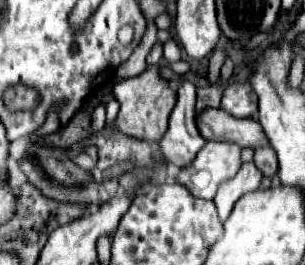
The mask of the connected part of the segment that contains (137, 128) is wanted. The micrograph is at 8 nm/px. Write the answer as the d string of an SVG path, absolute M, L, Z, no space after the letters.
M151 67L137 77L115 79L111 91L113 91L113 97L121 105L119 115L111 129L117 133L123 133L127 137L139 139L139 141L161 141L163 133L167 131L167 121L169 121L171 109L175 105L175 91L171 91L167 87L167 81L159 77L157 67Z

